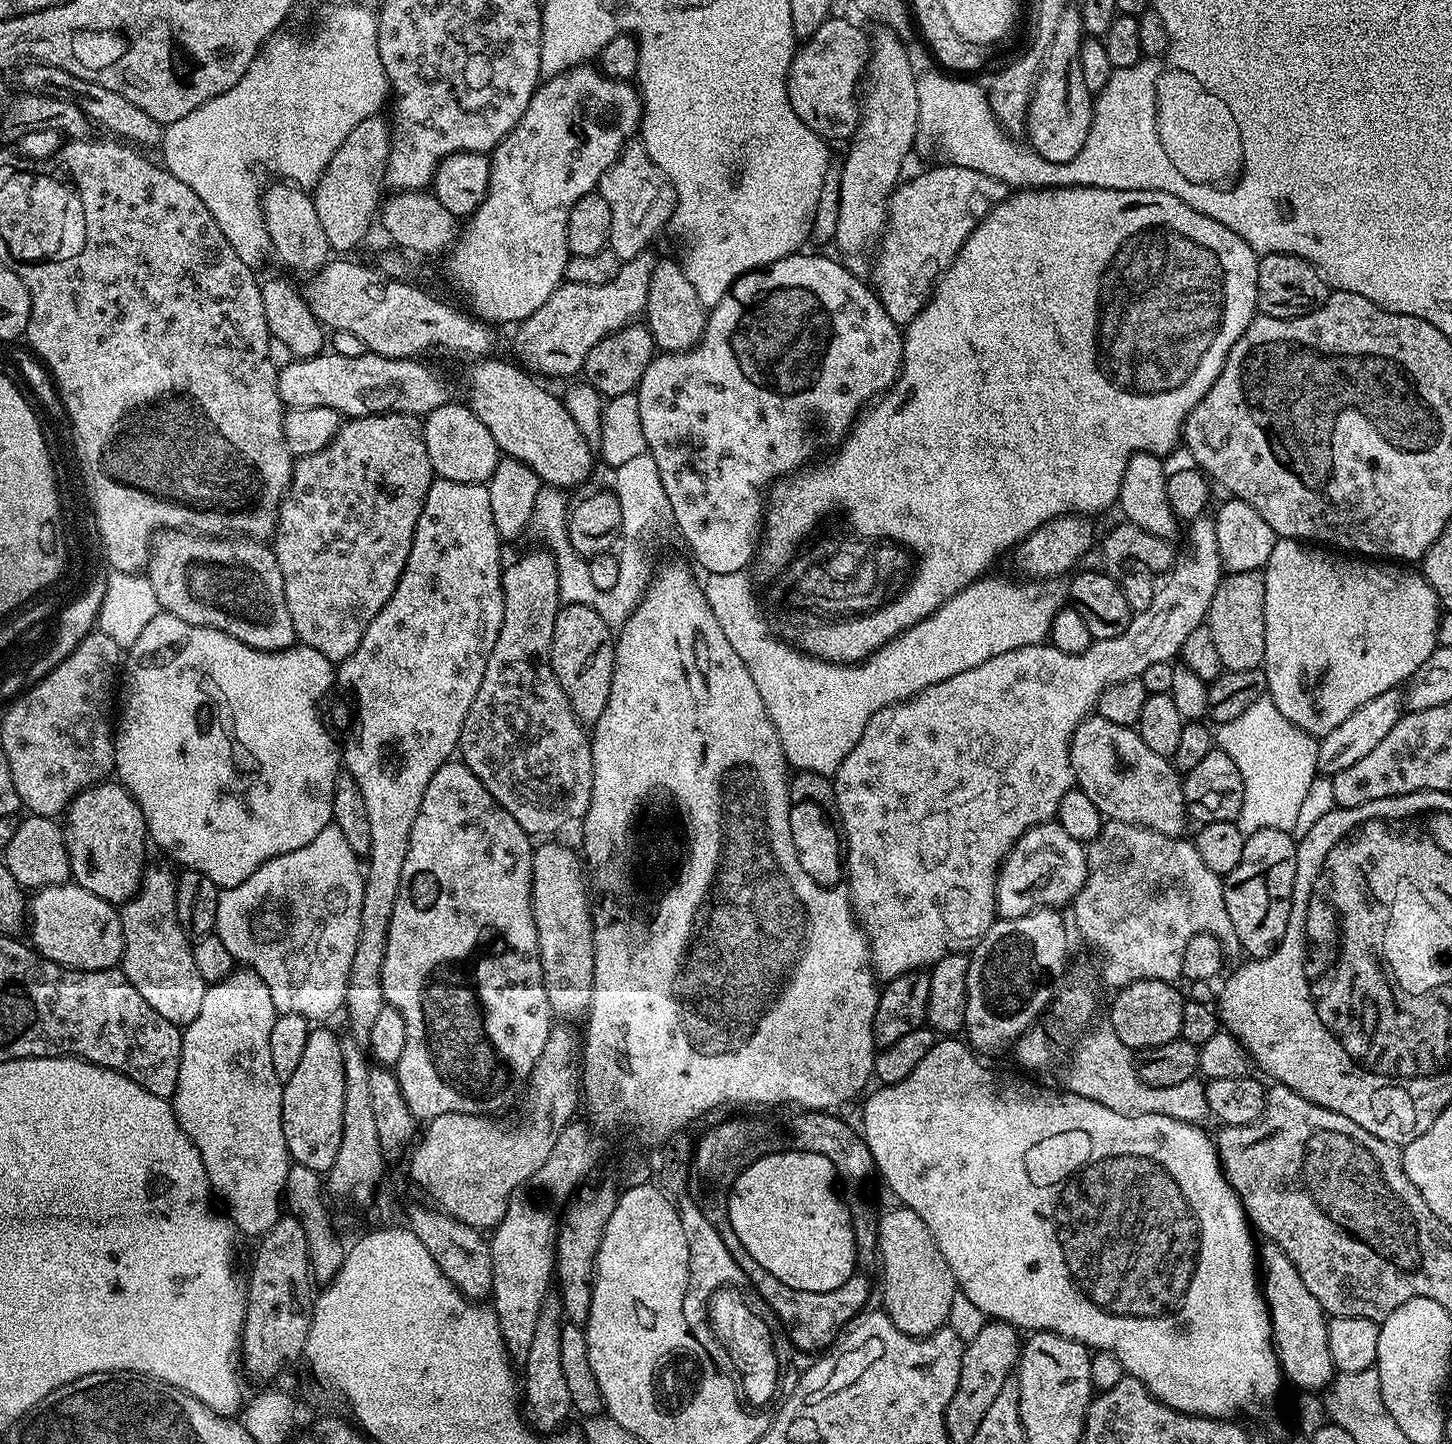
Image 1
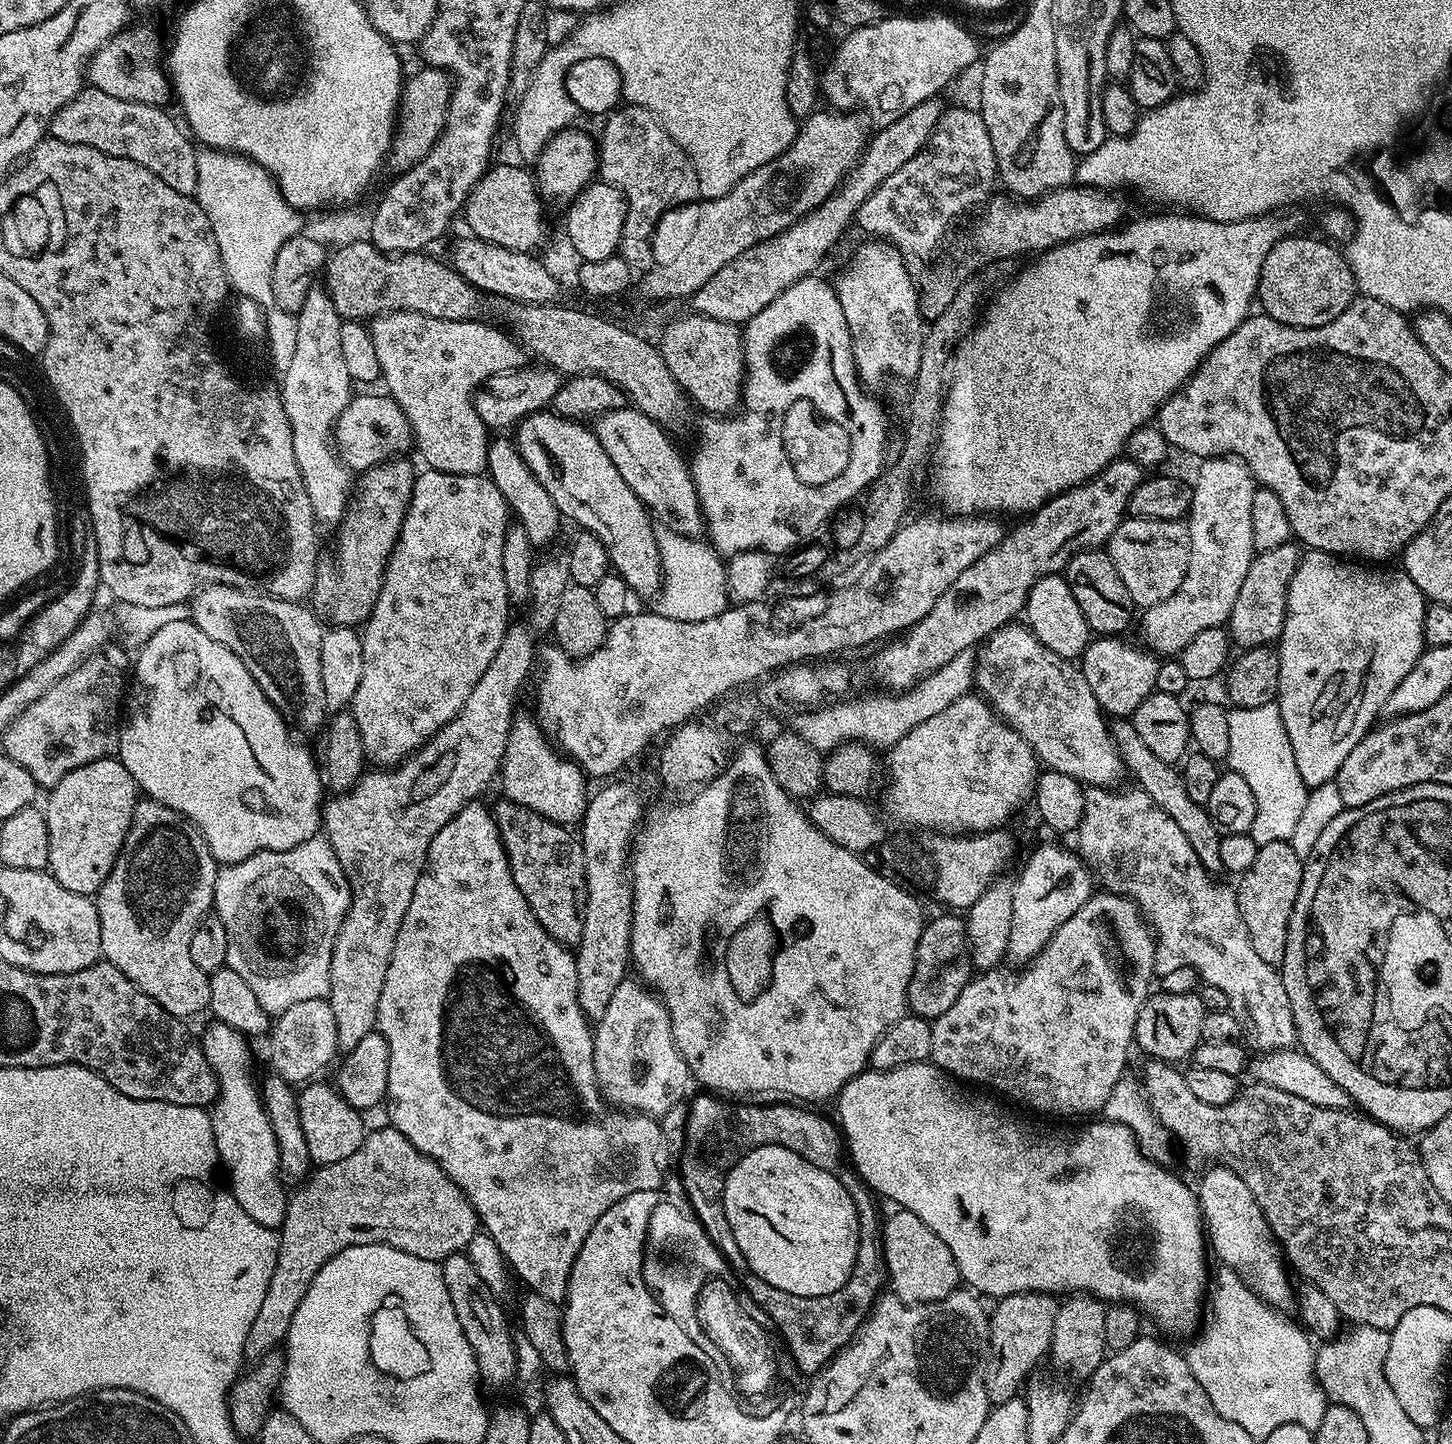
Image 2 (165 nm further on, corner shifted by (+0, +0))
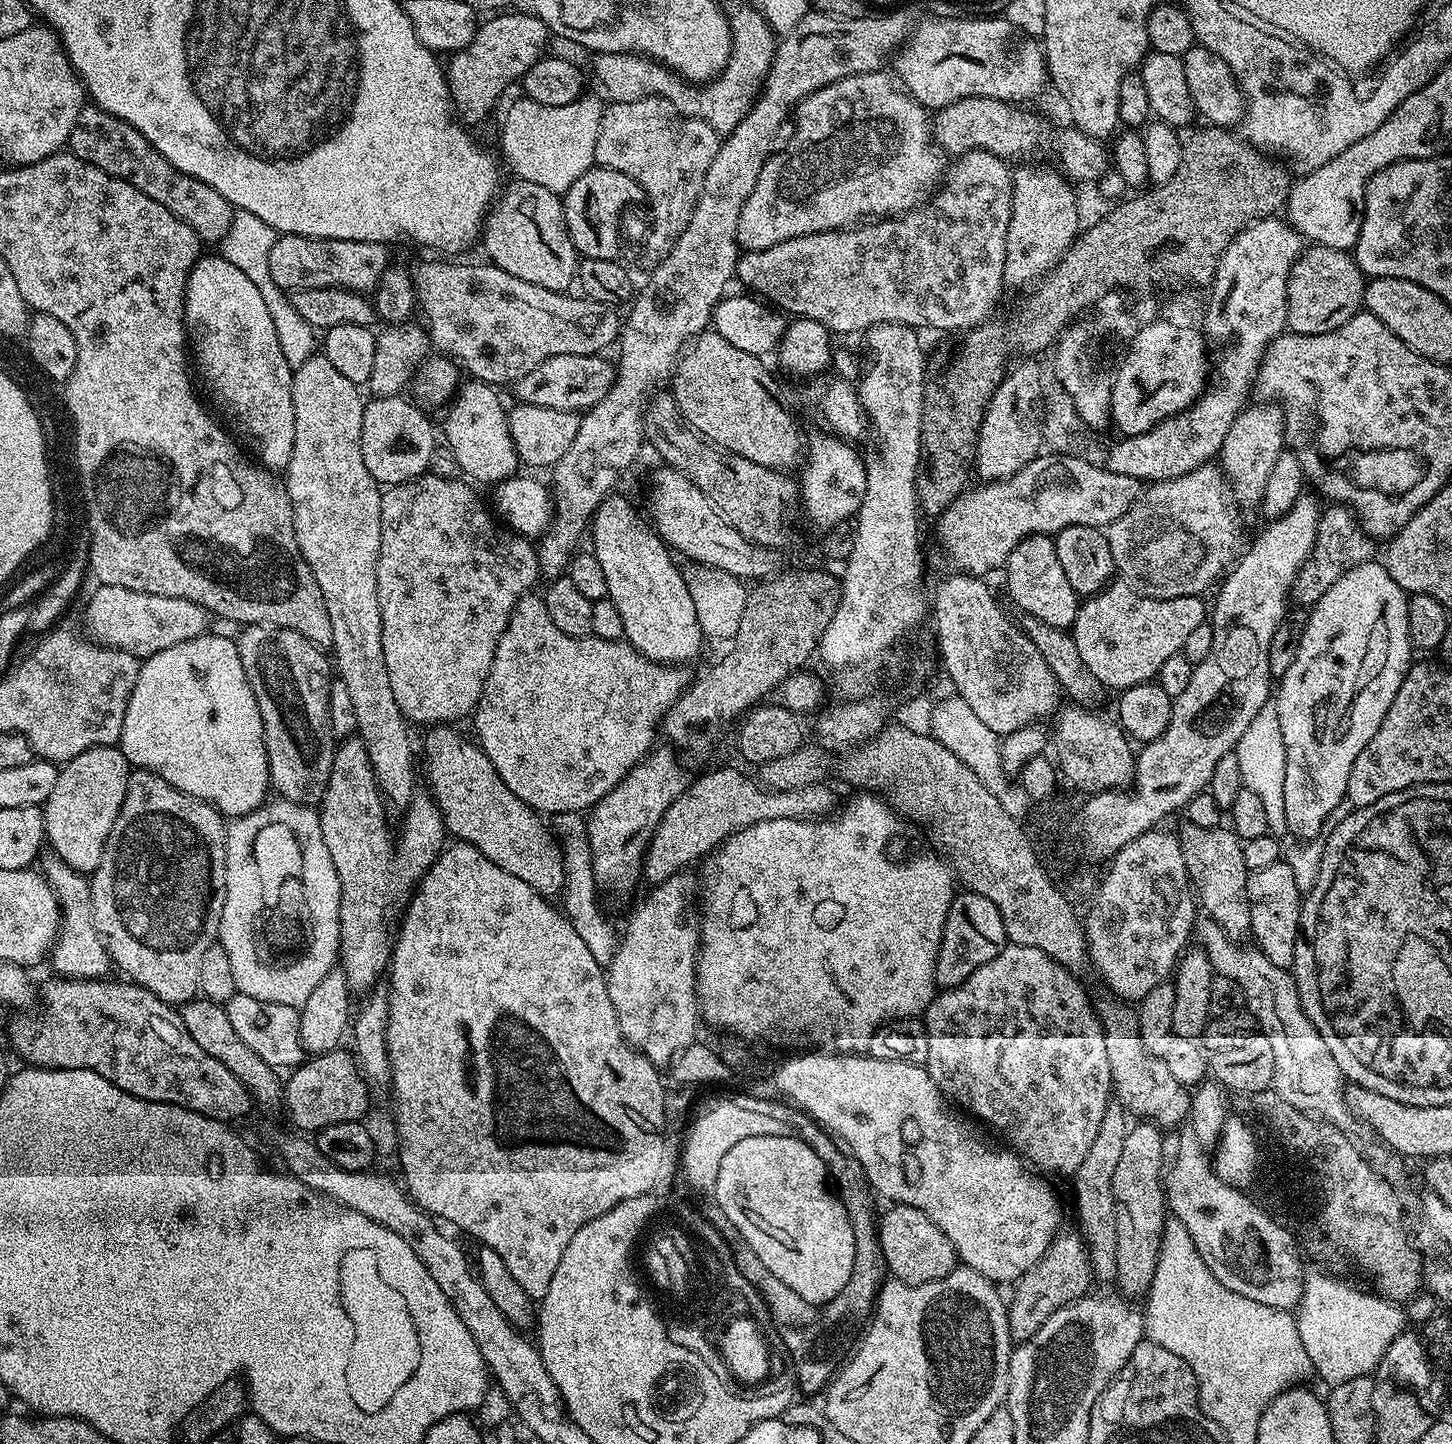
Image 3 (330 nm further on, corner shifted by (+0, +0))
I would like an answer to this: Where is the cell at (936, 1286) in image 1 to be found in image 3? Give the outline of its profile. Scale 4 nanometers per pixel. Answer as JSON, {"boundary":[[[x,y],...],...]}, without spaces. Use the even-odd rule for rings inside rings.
{"boundary":[[[897,1204],[890,1214],[879,1217],[878,1231],[889,1273],[904,1284],[941,1280],[958,1267],[958,1257],[950,1238],[946,1238],[946,1234],[942,1234],[942,1230],[914,1206]]]}

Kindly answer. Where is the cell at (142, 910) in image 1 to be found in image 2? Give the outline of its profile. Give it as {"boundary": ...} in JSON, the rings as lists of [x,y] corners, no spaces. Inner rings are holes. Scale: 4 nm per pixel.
{"boundary":[[[144,798],[137,803],[122,850],[94,897],[102,930],[101,957],[118,966],[134,986],[154,998],[171,1016],[196,1016],[200,1011],[203,1013],[210,1002],[209,973],[194,966],[190,958],[190,938],[194,938],[194,930],[201,920],[213,911],[217,871],[216,859],[204,835],[182,814],[170,810],[170,806]]]}

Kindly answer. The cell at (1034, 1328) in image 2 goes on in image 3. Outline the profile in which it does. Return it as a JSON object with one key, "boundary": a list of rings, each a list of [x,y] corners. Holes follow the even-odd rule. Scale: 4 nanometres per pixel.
{"boundary":[[[1065,1231],[1049,1248],[1048,1252],[1026,1274],[1015,1281],[1012,1302],[1007,1305],[1008,1329],[1013,1341],[1028,1340],[1060,1308],[1073,1304],[1089,1291],[1088,1283],[1093,1283],[1092,1267],[1088,1261],[1088,1248],[1079,1231]]]}

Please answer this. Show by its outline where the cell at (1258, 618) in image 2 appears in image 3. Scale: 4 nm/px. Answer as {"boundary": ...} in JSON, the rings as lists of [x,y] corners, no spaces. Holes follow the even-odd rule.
{"boundary":[[[1332,506],[1329,509],[1329,512],[1327,509],[1323,513],[1320,529],[1316,535],[1316,545],[1292,583],[1291,599],[1295,603],[1297,600],[1305,606],[1317,604],[1322,594],[1326,594],[1326,590],[1330,590],[1330,586],[1334,586],[1334,582],[1342,578],[1342,574],[1346,574],[1354,566],[1367,564],[1373,559],[1373,537],[1361,528],[1360,521],[1356,519],[1352,509],[1343,506]]]}

